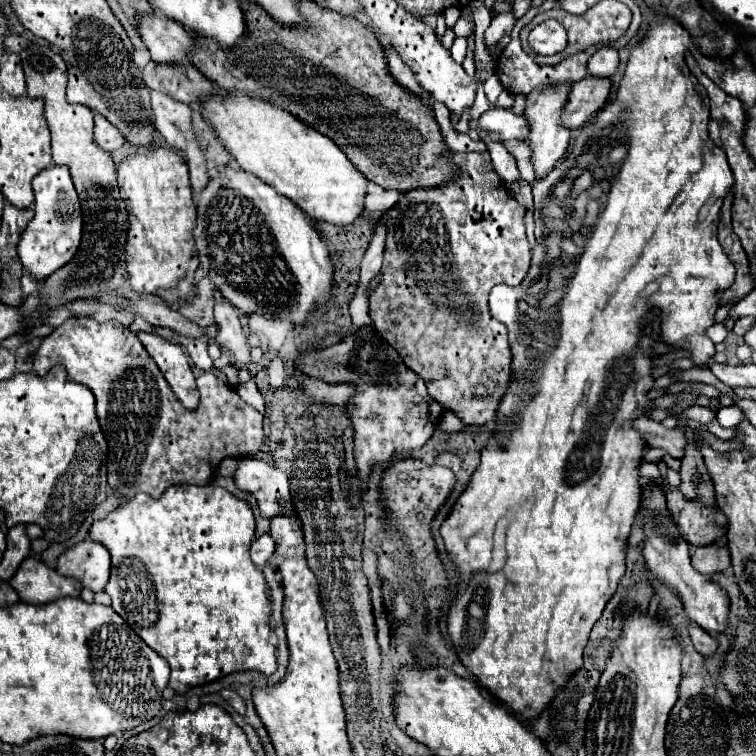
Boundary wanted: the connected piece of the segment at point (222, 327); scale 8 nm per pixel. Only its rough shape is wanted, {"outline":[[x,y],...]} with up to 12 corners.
{"outline":[[216,300],[216,342],[238,362],[250,362],[250,344],[238,310]]}

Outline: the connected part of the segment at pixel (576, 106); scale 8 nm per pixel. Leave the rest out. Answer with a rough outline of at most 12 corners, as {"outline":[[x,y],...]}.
{"outline":[[608,78],[572,84],[562,124],[580,130],[604,108]]}

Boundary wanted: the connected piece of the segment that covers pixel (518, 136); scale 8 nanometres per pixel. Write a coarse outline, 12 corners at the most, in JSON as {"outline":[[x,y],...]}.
{"outline":[[490,108],[468,120],[470,130],[502,140],[526,140],[528,122],[512,110]]}

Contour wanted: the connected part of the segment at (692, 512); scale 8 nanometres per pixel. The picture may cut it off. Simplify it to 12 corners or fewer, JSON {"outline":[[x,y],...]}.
{"outline":[[686,502],[678,526],[690,546],[726,534],[720,510]]}

